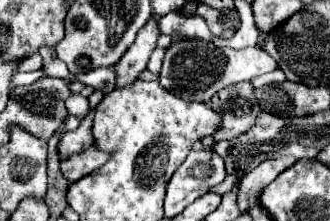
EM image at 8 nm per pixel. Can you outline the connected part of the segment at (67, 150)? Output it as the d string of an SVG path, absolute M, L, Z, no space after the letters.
M89 113L79 129L75 131L65 131L61 135L61 141L59 141L59 159L67 159L71 155L77 155L81 151L85 151L85 147L91 147L93 145L93 135L91 135L91 123L93 123L93 113Z

